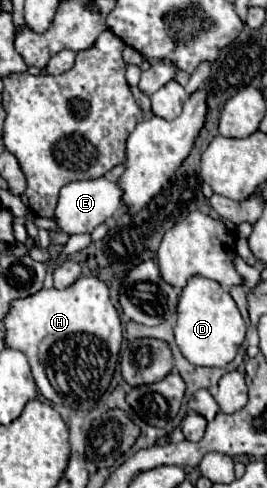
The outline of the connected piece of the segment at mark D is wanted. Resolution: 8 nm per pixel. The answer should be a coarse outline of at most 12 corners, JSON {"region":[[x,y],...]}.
{"region":[[191,277],[175,341],[201,367],[225,367],[245,323],[225,287]]}

